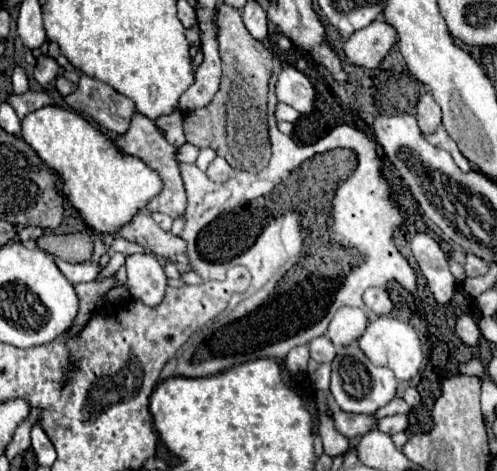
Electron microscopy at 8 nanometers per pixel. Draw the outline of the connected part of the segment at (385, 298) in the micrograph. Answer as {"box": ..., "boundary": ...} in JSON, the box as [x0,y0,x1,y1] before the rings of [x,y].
{"box":[364,286,394,316],"boundary":[[[378,286],[368,288],[364,292],[364,304],[368,306],[368,310],[372,310],[378,316],[386,316],[394,310],[394,302],[390,300],[388,292],[384,288],[378,288]]]}

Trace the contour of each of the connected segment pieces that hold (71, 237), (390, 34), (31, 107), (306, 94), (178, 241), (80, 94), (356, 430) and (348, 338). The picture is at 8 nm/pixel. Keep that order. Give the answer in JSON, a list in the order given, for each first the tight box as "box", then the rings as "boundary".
[{"box":[38,234,92,262],"boundary":[[[44,234],[40,236],[38,246],[48,254],[60,256],[66,262],[88,262],[92,256],[92,234]]]},{"box":[344,20,396,70],"boundary":[[[374,20],[370,26],[354,32],[346,40],[344,44],[346,62],[374,70],[380,66],[380,62],[390,52],[394,42],[396,42],[396,30],[384,20]]]},{"box":[8,92,54,118],"boundary":[[[24,92],[24,94],[8,94],[8,104],[12,104],[12,108],[16,110],[16,114],[20,118],[24,118],[28,112],[34,112],[36,108],[42,108],[46,104],[54,104],[54,100],[46,94],[46,92]]]},{"box":[276,64,316,114],"boundary":[[[282,64],[282,70],[280,70],[278,82],[276,82],[278,102],[284,102],[284,104],[296,108],[298,112],[306,114],[314,106],[314,94],[316,92],[314,92],[310,80],[300,70],[296,70],[294,66]]]},{"box":[118,212,192,270],"boundary":[[[140,212],[134,216],[134,220],[120,228],[118,234],[130,242],[136,242],[156,254],[158,258],[164,258],[166,262],[174,262],[178,266],[186,266],[186,270],[192,270],[188,264],[188,252],[186,244],[180,236],[174,236],[172,232],[162,230],[148,212]]]},{"box":[66,76,136,134],"boundary":[[[90,76],[80,78],[78,90],[66,96],[66,104],[86,118],[90,116],[112,134],[124,134],[136,114],[134,102],[128,96]]]},{"box":[332,402,376,438],"boundary":[[[332,402],[332,412],[334,412],[334,428],[350,438],[350,436],[362,436],[368,430],[372,430],[376,426],[374,416],[366,416],[366,414],[348,414],[340,408],[336,408],[336,404]]]},{"box":[328,308,368,348],"boundary":[[[342,308],[336,312],[334,320],[328,326],[328,338],[334,342],[336,348],[354,344],[368,326],[368,316],[360,308]]]}]

